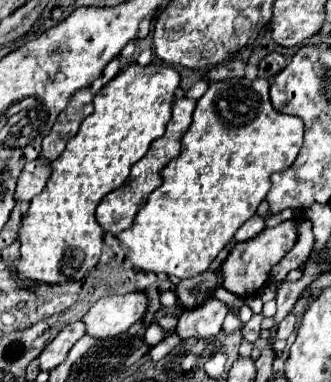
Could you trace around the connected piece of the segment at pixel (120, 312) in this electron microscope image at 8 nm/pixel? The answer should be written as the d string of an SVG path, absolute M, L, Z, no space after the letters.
M140 291L128 295L112 295L94 303L82 321L90 337L108 339L126 333L136 321L144 317L146 307L148 299Z

